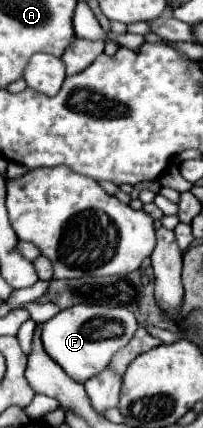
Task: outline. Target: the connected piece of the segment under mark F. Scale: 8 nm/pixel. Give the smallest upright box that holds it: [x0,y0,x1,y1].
[43,304,137,382]

